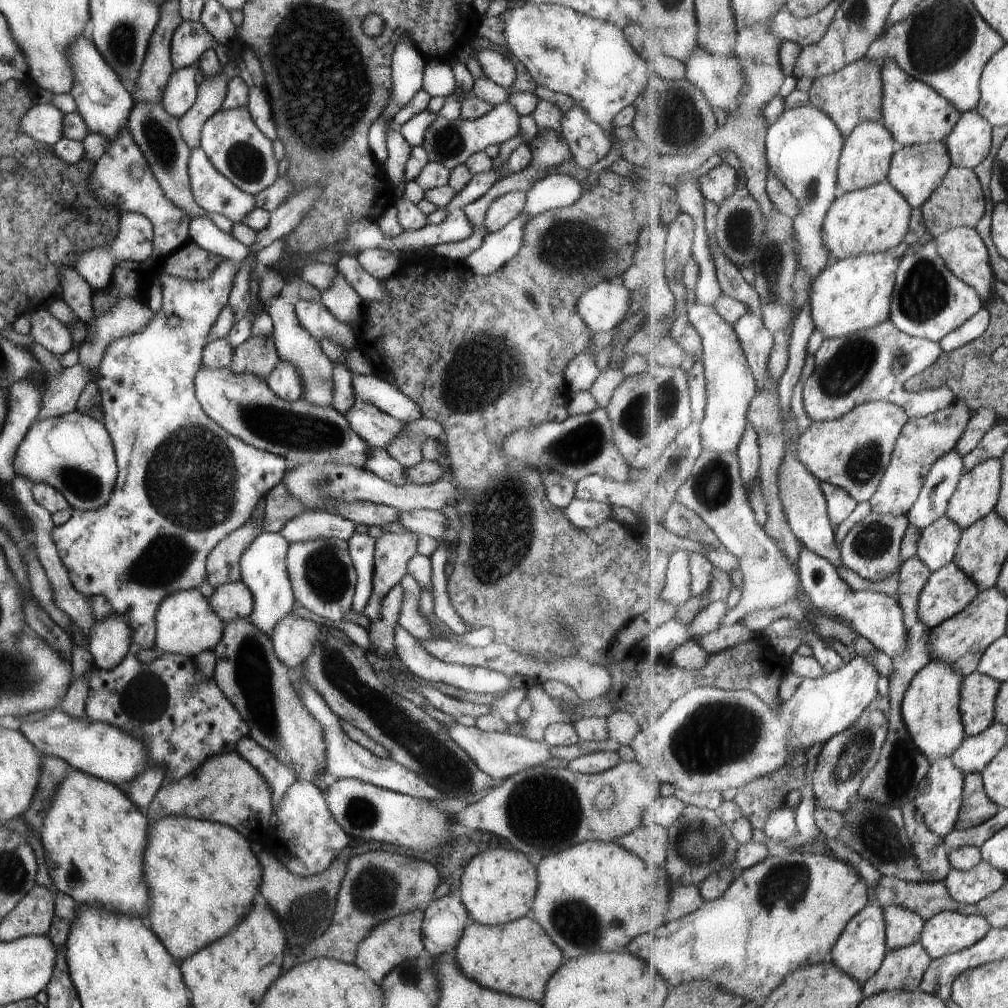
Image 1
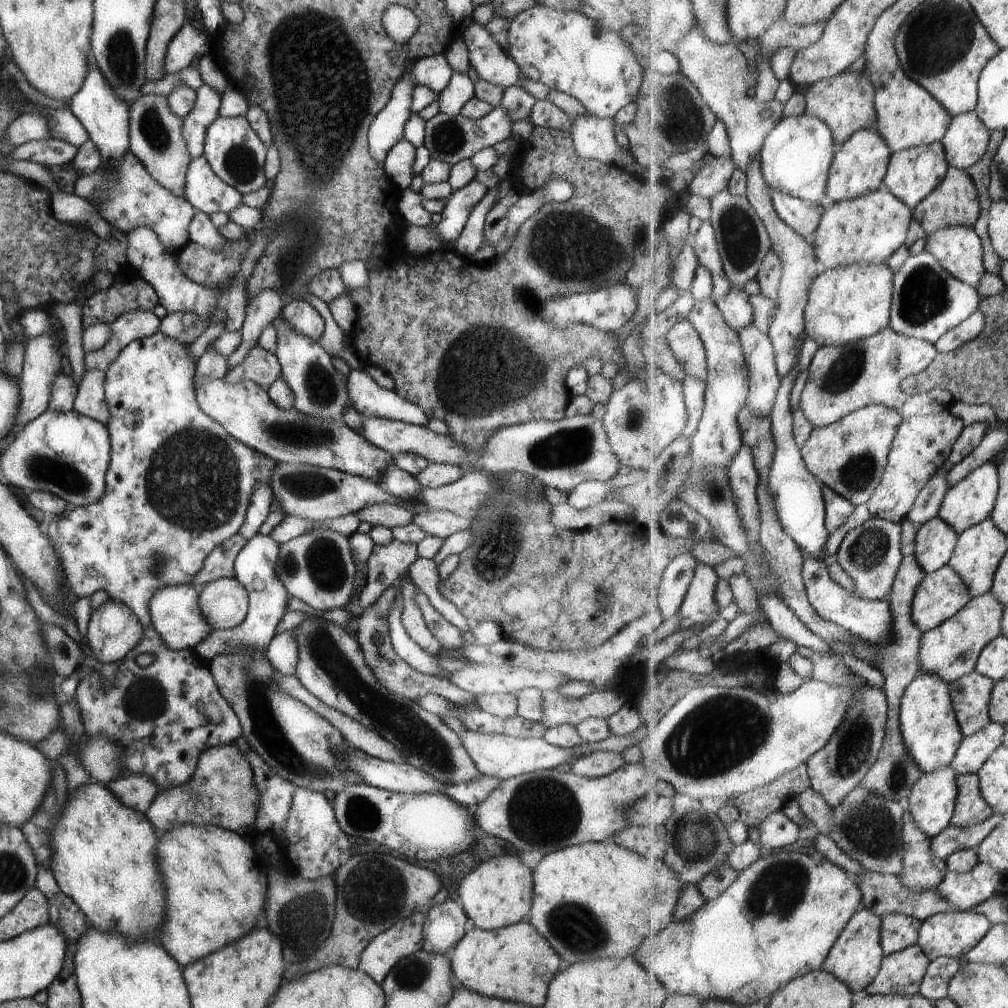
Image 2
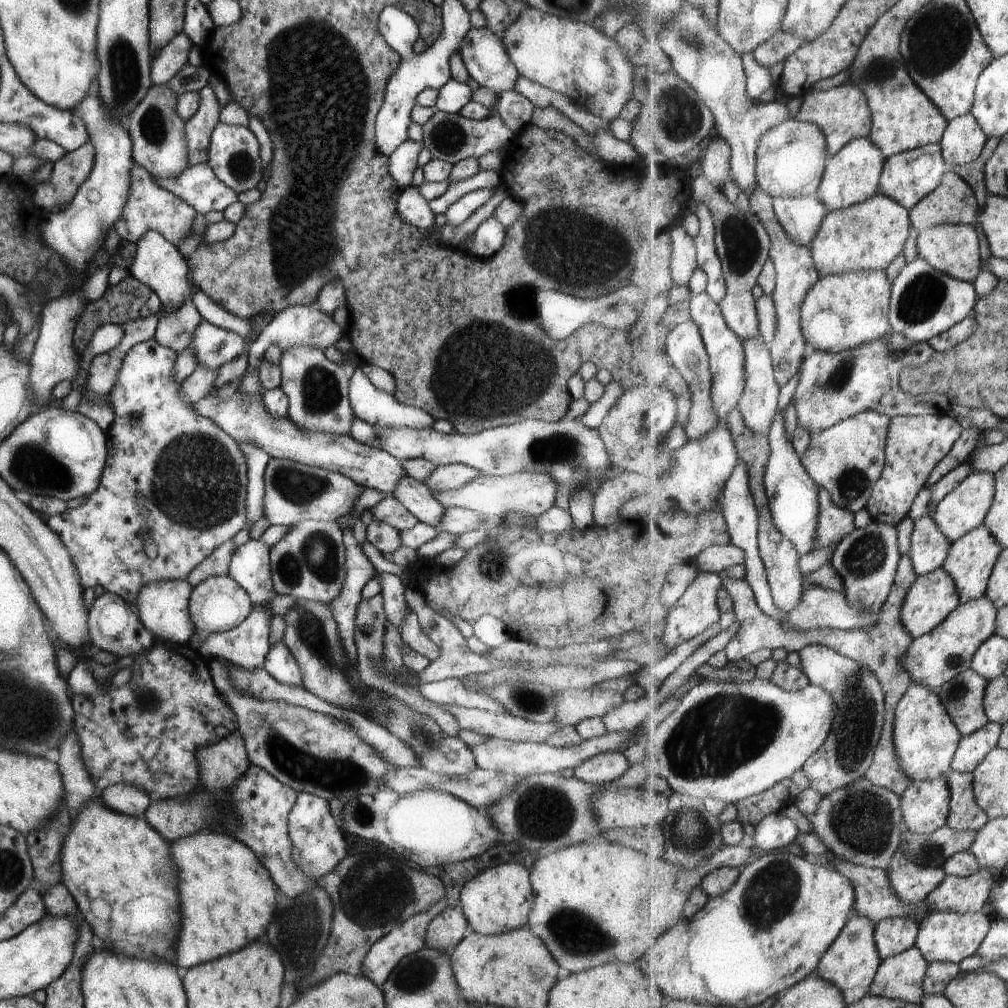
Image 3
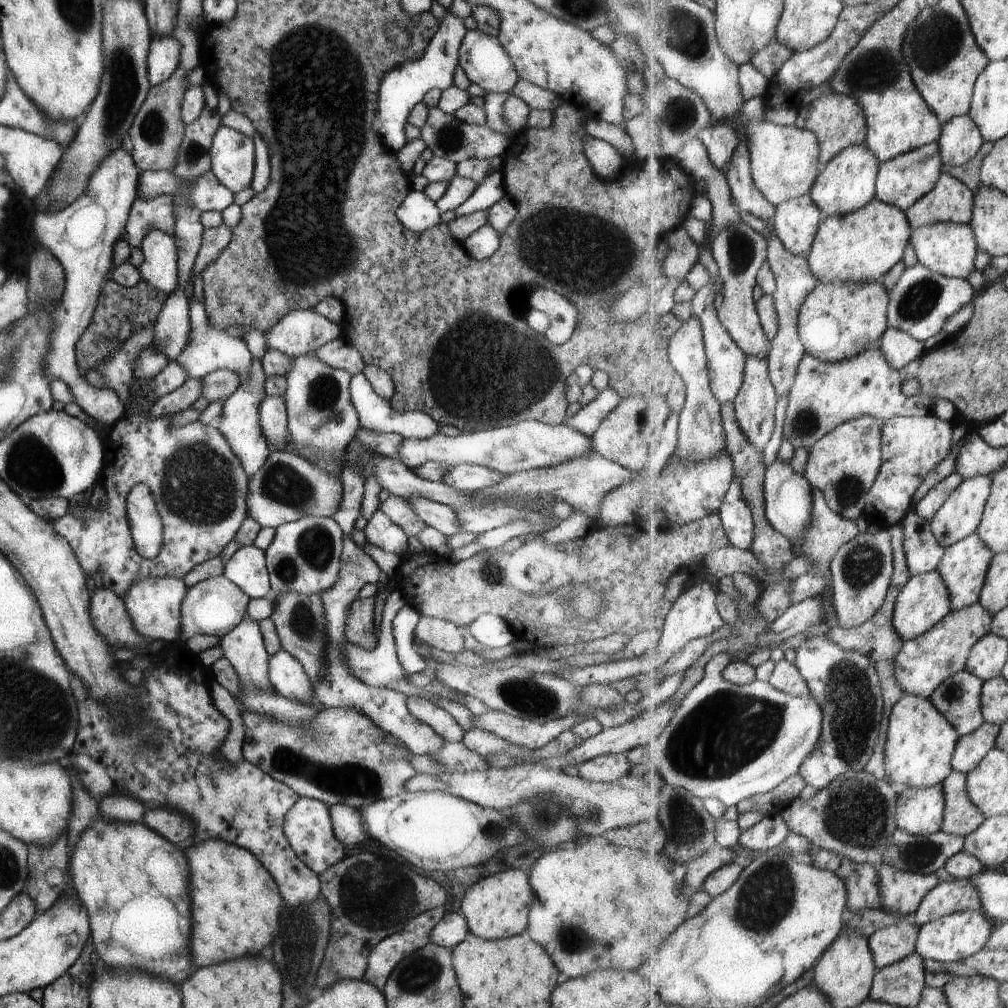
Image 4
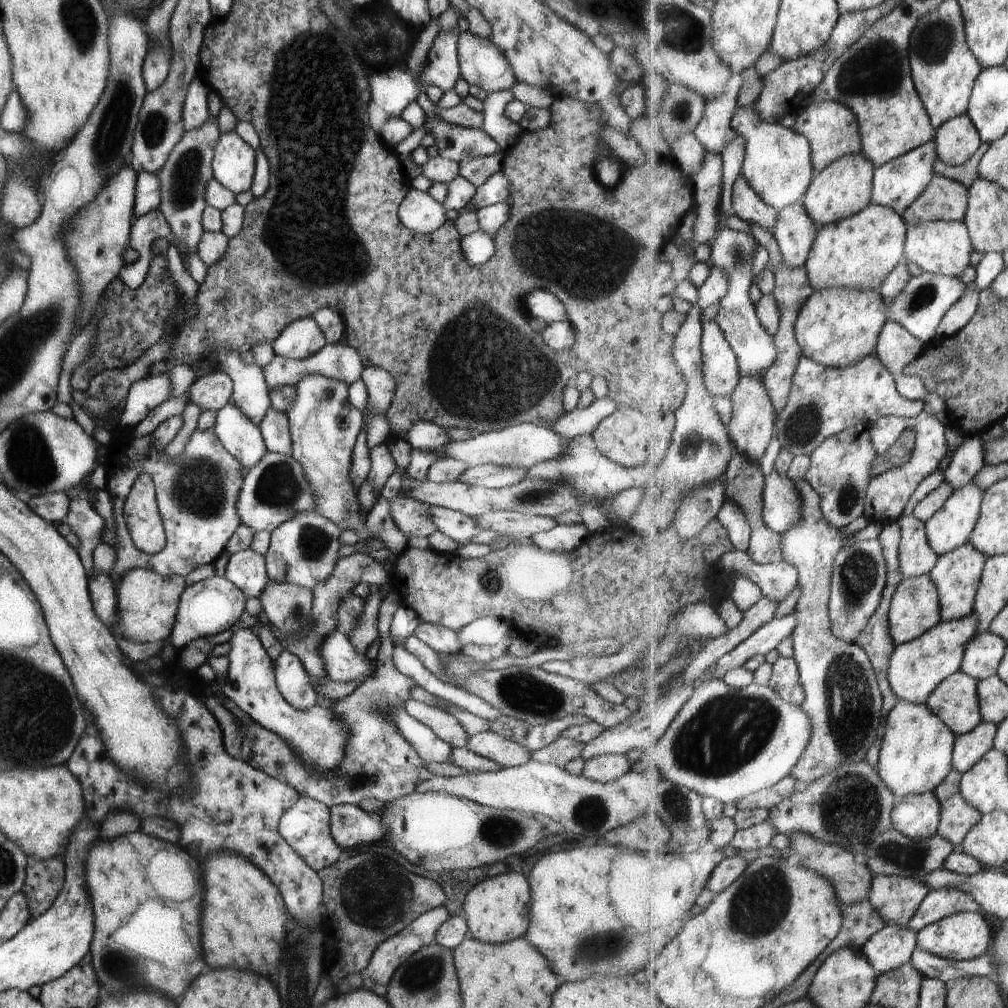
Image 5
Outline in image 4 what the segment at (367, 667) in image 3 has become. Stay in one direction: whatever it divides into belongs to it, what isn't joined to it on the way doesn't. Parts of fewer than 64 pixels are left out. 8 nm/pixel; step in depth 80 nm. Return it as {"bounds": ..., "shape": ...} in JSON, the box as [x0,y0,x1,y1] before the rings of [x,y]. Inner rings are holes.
{"bounds":[343,597,464,742],"shape":[[[374,597],[365,599],[355,598],[347,608],[345,616],[345,632],[343,636],[347,642],[363,648],[373,650],[375,648],[375,627],[374,627]],[[405,695],[405,706],[417,721],[429,726],[445,742],[460,742],[464,731],[443,708],[415,695]]]}

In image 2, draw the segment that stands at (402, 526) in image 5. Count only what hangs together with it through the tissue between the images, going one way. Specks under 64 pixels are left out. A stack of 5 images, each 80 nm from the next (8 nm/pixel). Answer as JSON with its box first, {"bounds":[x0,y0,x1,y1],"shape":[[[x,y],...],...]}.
{"bounds":[354,503,412,528],"shape":[[[372,503],[354,512],[359,522],[367,522],[372,526],[394,528],[411,523],[412,512],[407,512],[395,504]]]}

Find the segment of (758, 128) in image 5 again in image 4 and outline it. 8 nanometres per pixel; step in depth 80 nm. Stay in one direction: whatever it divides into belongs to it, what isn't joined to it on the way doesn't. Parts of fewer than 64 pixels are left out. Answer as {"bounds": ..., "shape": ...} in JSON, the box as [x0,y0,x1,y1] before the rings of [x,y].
{"bounds":[739,97,822,204],"shape":[[[754,97],[741,108],[739,122],[745,130],[749,156],[752,157],[753,180],[769,203],[782,204],[802,195],[811,195],[822,169],[820,137],[797,126],[771,124],[765,120],[767,98]]]}

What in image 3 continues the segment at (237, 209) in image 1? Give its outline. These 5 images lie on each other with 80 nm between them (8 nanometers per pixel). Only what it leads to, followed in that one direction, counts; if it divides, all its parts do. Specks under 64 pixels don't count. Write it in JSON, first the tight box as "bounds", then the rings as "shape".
{"bounds":[155,162,237,214],"shape":[[[206,162],[187,167],[174,181],[155,182],[159,188],[183,200],[196,214],[223,211],[237,201],[237,194],[217,180]]]}

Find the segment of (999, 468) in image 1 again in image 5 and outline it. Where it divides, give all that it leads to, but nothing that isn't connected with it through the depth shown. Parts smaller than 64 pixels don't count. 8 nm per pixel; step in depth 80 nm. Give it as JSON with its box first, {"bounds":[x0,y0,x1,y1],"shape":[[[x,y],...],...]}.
{"bounds":[925,482,985,557],"shape":[[[971,482],[962,490],[955,490],[946,507],[925,523],[929,544],[939,557],[968,544],[979,522],[985,493]]]}

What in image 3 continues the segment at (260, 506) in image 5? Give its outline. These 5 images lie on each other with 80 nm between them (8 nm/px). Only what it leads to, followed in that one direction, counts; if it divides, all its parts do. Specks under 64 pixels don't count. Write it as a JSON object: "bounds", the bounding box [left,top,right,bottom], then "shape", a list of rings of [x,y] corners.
{"bounds":[263,458,363,525],"shape":[[[270,458],[263,472],[263,517],[269,525],[291,524],[305,520],[336,521],[339,516],[347,514],[356,504],[359,494],[363,492],[361,484],[355,484],[351,478],[311,467],[303,463],[285,459]]]}

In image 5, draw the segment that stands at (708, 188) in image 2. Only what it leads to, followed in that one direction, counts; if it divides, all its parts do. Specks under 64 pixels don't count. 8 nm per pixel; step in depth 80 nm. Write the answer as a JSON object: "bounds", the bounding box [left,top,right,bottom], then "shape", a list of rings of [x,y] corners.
{"bounds":[694,72,743,154],"shape":[[[734,72],[722,93],[706,100],[701,122],[694,133],[709,152],[720,154],[725,144],[739,135],[732,127],[732,120],[738,108],[737,96],[741,84],[743,84],[741,72],[737,74]]]}

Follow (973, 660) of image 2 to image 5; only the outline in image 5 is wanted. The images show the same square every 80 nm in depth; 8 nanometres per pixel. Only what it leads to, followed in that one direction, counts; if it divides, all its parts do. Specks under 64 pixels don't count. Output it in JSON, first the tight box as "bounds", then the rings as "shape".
{"bounds":[889,612,980,704],"shape":[[[973,612],[959,620],[941,622],[914,642],[897,647],[889,668],[889,682],[899,701],[926,704],[941,682],[961,671],[965,648],[971,640],[977,638],[980,633],[979,626],[979,618]]]}

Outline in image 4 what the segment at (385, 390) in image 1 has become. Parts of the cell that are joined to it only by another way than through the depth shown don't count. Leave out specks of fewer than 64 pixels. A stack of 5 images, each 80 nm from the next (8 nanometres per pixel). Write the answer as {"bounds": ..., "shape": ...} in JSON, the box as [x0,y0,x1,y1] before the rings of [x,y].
{"bounds":[348,372,438,440],"shape":[[[361,372],[350,378],[348,392],[351,405],[355,408],[360,428],[365,428],[365,430],[369,430],[369,432],[377,432],[377,434],[395,433],[402,438],[417,438],[417,440],[429,438],[431,434],[438,432],[438,425],[431,416],[419,410],[398,412],[389,404],[389,400],[383,400],[381,396],[377,396]]]}

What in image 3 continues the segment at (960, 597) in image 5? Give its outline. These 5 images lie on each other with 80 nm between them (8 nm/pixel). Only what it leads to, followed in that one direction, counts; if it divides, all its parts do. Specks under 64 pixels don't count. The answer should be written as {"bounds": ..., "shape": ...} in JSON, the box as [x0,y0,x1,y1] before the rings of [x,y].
{"bounds":[942,525,1005,604],"shape":[[[984,525],[965,534],[963,538],[952,544],[949,556],[942,568],[945,568],[949,576],[953,576],[962,604],[985,597],[987,588],[989,588],[989,580],[1003,550],[1005,548],[999,544],[999,540],[995,540],[995,536]]]}

